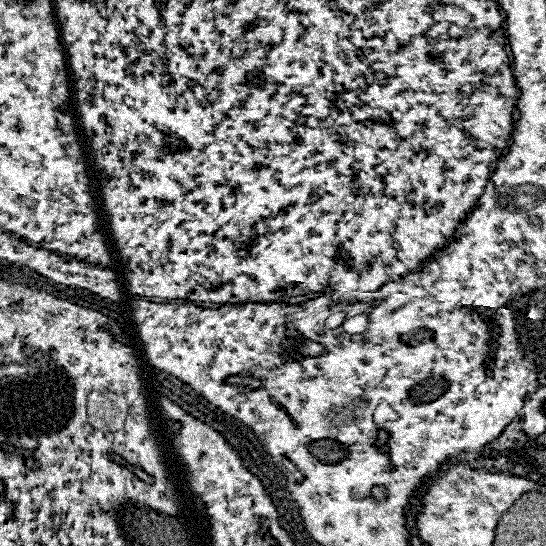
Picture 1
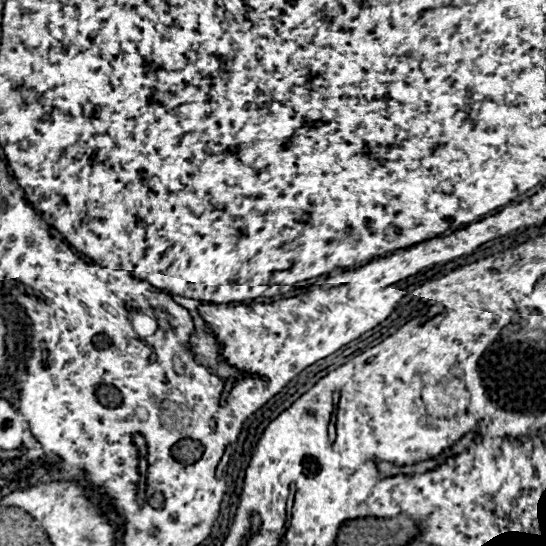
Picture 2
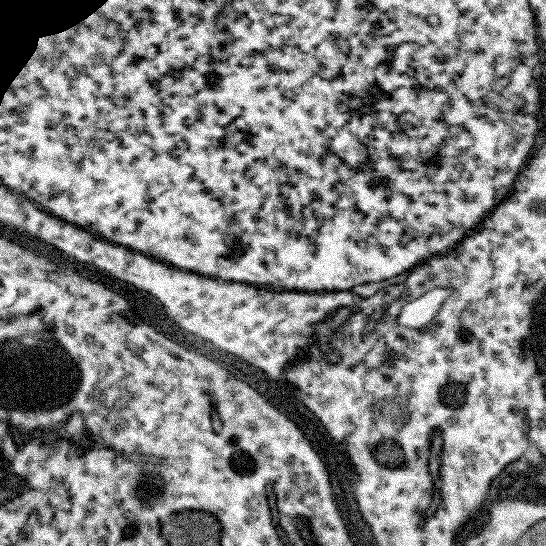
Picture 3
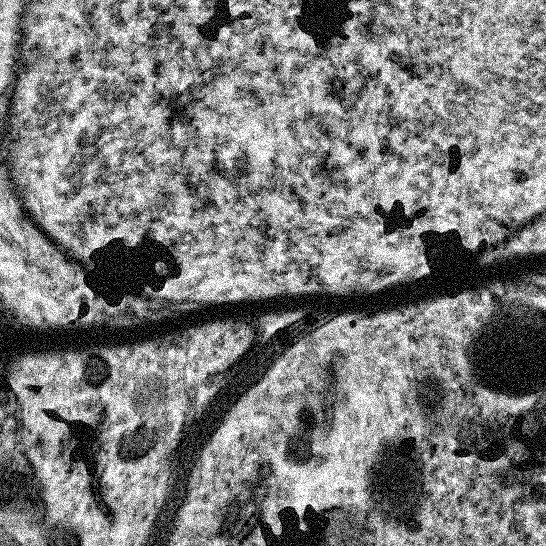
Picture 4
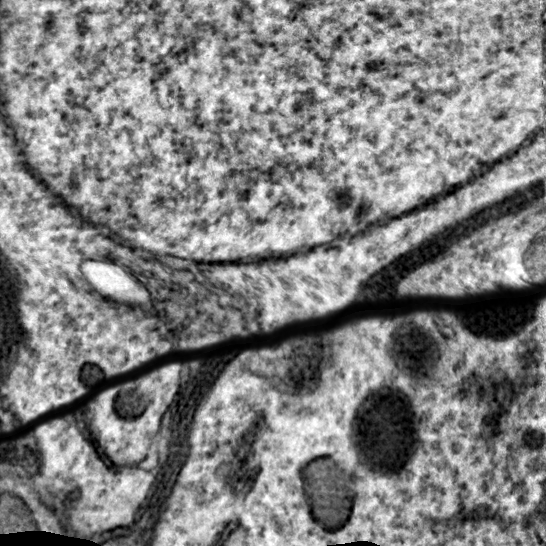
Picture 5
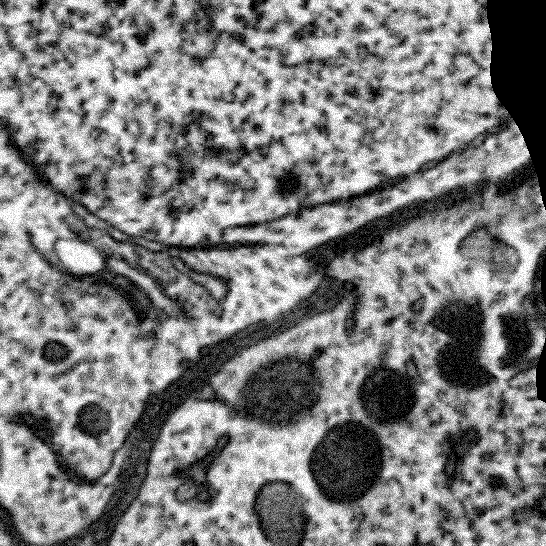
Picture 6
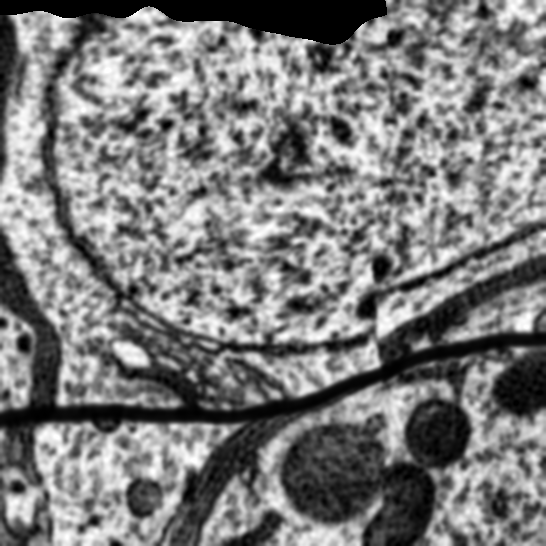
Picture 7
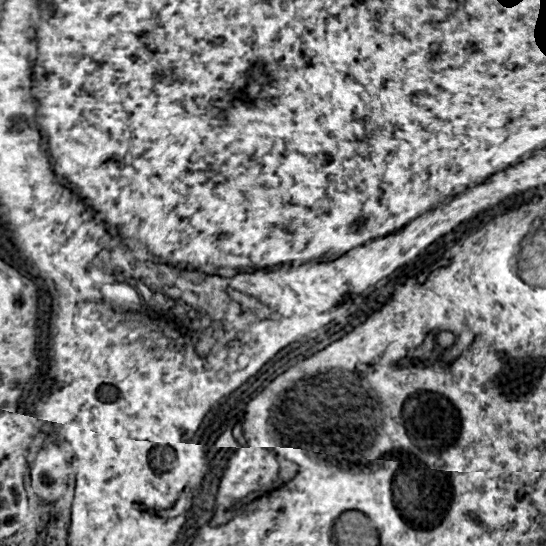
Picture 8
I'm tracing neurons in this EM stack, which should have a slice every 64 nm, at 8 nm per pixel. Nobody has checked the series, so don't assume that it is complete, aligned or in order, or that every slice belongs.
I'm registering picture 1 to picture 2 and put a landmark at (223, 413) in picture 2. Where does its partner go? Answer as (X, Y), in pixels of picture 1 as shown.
(278, 417)

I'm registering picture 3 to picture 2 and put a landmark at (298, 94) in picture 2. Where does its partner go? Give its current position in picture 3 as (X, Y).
(232, 83)

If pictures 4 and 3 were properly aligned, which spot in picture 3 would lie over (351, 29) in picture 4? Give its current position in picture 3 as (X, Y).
(198, 29)

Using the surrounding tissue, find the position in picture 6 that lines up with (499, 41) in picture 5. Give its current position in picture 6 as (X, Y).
(457, 45)

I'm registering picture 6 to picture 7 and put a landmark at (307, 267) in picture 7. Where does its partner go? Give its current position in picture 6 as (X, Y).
(220, 144)

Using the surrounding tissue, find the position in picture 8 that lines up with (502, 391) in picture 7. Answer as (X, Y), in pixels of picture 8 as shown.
(491, 384)

